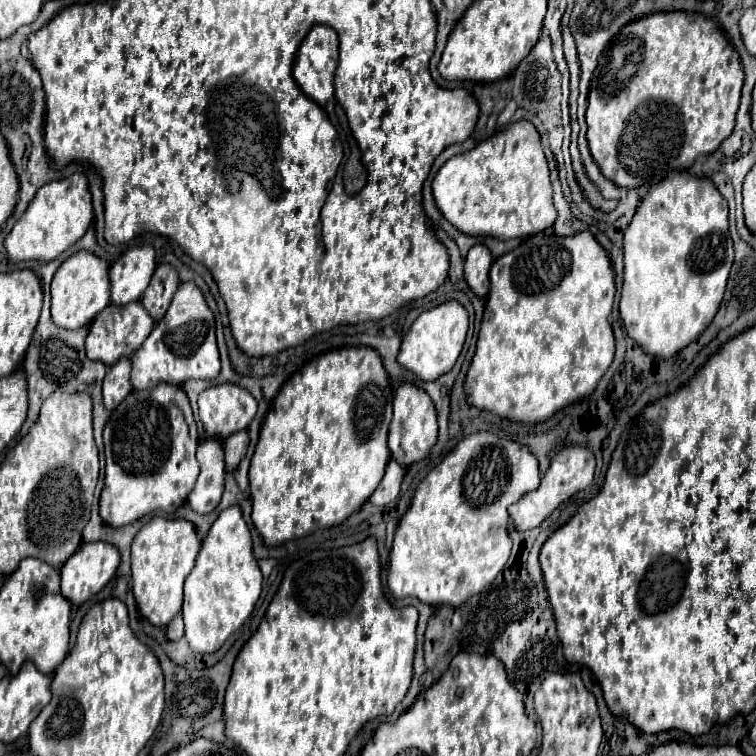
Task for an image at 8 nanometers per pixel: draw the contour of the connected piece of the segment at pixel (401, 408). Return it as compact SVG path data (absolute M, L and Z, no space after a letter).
M404 383L402 387L396 389L394 395L394 417L390 423L390 437L388 437L392 459L396 463L402 463L404 467L410 467L412 463L418 463L430 455L430 449L436 445L436 439L438 439L438 423L430 395L412 383Z

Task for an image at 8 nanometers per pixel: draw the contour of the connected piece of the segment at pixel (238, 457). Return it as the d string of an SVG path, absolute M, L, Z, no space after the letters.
M240 431L238 435L232 435L224 441L224 455L226 455L226 471L234 471L238 463L244 459L248 449L248 433Z

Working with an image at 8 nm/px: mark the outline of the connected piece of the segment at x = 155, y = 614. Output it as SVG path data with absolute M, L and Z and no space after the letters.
M152 517L132 541L132 593L142 617L156 627L166 627L182 609L184 579L200 551L196 529L186 519Z

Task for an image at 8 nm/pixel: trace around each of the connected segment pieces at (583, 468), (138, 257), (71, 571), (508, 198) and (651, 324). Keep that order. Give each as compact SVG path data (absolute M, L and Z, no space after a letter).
M572 445L572 447L564 447L550 463L546 475L542 477L542 483L536 491L532 491L530 495L524 495L518 503L510 505L508 513L510 513L510 521L514 525L514 529L518 531L528 531L528 529L536 529L546 517L550 517L556 507L560 503L564 503L566 499L570 499L574 493L586 489L592 479L594 479L594 465L596 465L596 459L594 459L594 453L584 447L584 445Z
M140 245L128 249L110 267L110 293L114 305L128 305L140 301L150 277L156 269L152 245Z
M82 543L62 567L62 595L74 605L94 597L116 573L118 549L110 543Z
M518 121L474 149L448 159L432 181L438 211L464 235L514 239L536 235L556 221L548 163L530 121Z
M678 171L674 175L666 175L666 179L662 179L662 183L656 183L654 187L648 189L642 203L636 209L636 215L632 217L632 223L624 231L624 285L622 285L622 297L620 297L620 317L624 321L624 329L626 329L628 337L634 339L642 347L642 351L648 355L658 357L658 359L672 359L680 349L690 345L714 319L714 315L722 303L722 295L724 295L726 281L730 275L732 259L734 259L734 251L732 251L732 237L728 231L728 203L720 195L716 185L710 179L694 177L688 171Z

